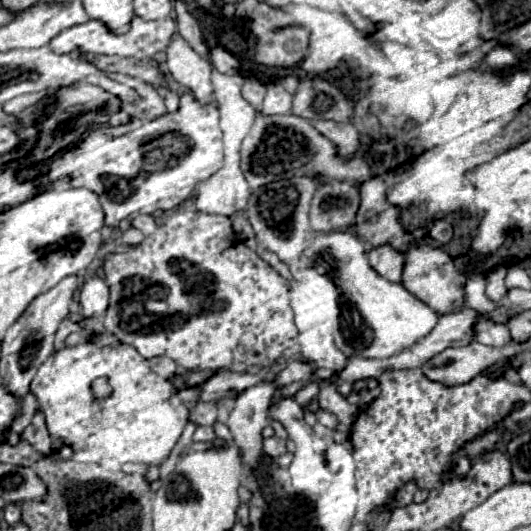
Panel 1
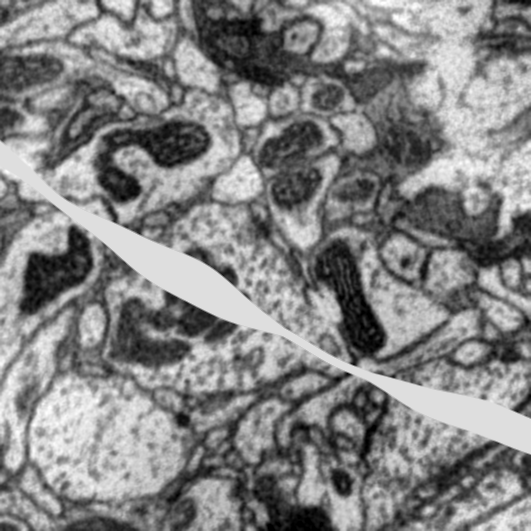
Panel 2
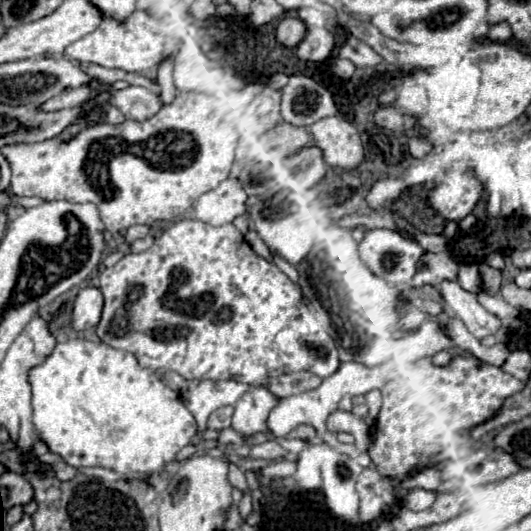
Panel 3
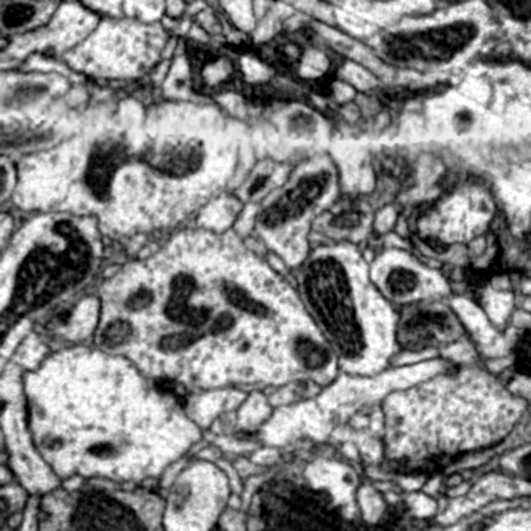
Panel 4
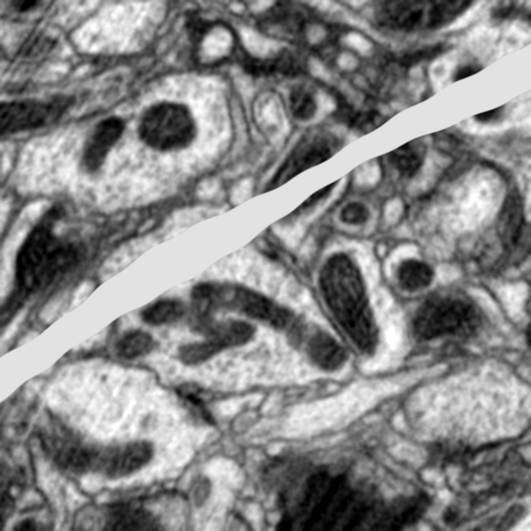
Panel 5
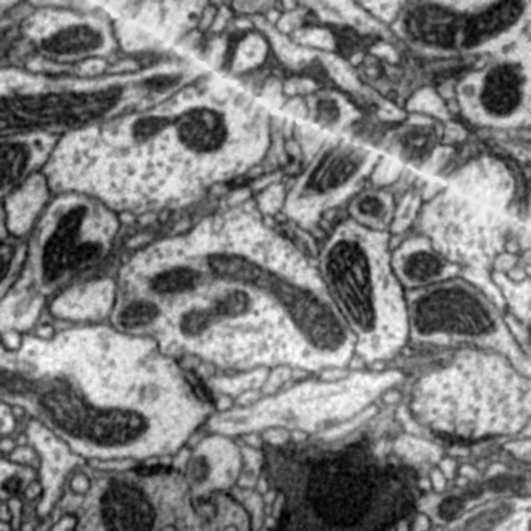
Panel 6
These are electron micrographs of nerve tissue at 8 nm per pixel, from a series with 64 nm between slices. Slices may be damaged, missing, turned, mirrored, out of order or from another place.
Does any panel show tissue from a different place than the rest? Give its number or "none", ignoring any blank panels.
none

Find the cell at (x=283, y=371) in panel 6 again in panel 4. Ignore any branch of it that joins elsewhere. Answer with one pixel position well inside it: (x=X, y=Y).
(x=256, y=409)

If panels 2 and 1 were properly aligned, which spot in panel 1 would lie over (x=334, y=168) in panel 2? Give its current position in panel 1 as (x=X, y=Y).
(x=318, y=180)

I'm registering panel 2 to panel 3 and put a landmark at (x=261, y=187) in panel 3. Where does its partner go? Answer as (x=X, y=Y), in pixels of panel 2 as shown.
(x=272, y=169)

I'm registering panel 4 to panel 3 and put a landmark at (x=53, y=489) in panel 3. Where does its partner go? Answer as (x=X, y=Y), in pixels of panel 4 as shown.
(x=56, y=497)

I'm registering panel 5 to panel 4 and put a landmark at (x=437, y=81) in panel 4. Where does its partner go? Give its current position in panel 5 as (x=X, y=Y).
(x=438, y=43)

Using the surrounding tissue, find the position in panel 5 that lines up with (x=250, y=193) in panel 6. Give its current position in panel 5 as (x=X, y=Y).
(x=219, y=186)

